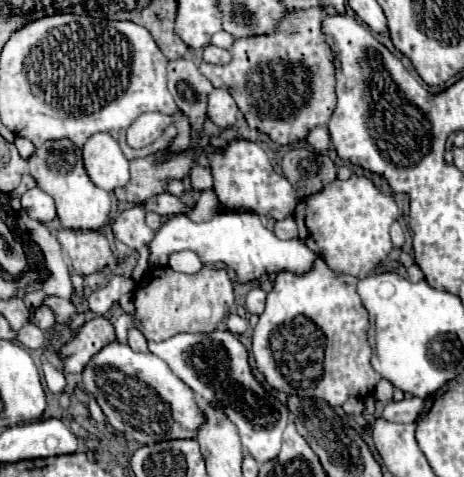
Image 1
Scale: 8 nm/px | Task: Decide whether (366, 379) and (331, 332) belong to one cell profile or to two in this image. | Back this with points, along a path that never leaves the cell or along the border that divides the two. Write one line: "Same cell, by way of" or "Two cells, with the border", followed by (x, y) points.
Same cell, by way of (347, 370)

